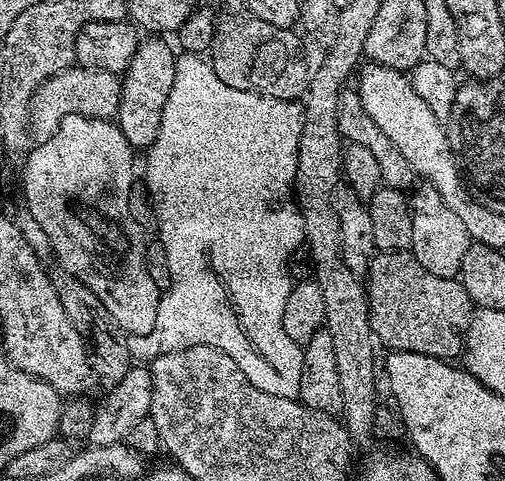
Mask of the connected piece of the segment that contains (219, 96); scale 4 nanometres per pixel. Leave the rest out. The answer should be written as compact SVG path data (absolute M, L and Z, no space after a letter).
M190 53L184 54L181 61L176 62L173 89L169 89L169 101L165 101L165 113L161 115L161 129L157 129L157 137L153 145L145 151L147 155L145 182L159 218L157 238L164 242L165 257L168 258L171 273L171 287L160 298L155 328L148 335L130 336L127 344L132 356L139 361L150 361L167 353L184 351L193 345L209 345L213 349L221 349L221 353L229 353L229 357L233 357L239 374L245 376L253 385L257 385L257 389L265 393L273 393L277 397L293 399L298 396L299 386L302 383L304 348L295 343L293 337L285 333L283 314L285 313L285 301L293 286L289 264L305 243L303 218L299 212L299 205L295 201L293 190L297 173L297 149L303 128L303 108L298 102L289 99L274 99L268 95L259 95L256 91L224 87L217 73L210 71L206 62L199 62L203 62L200 56Z

